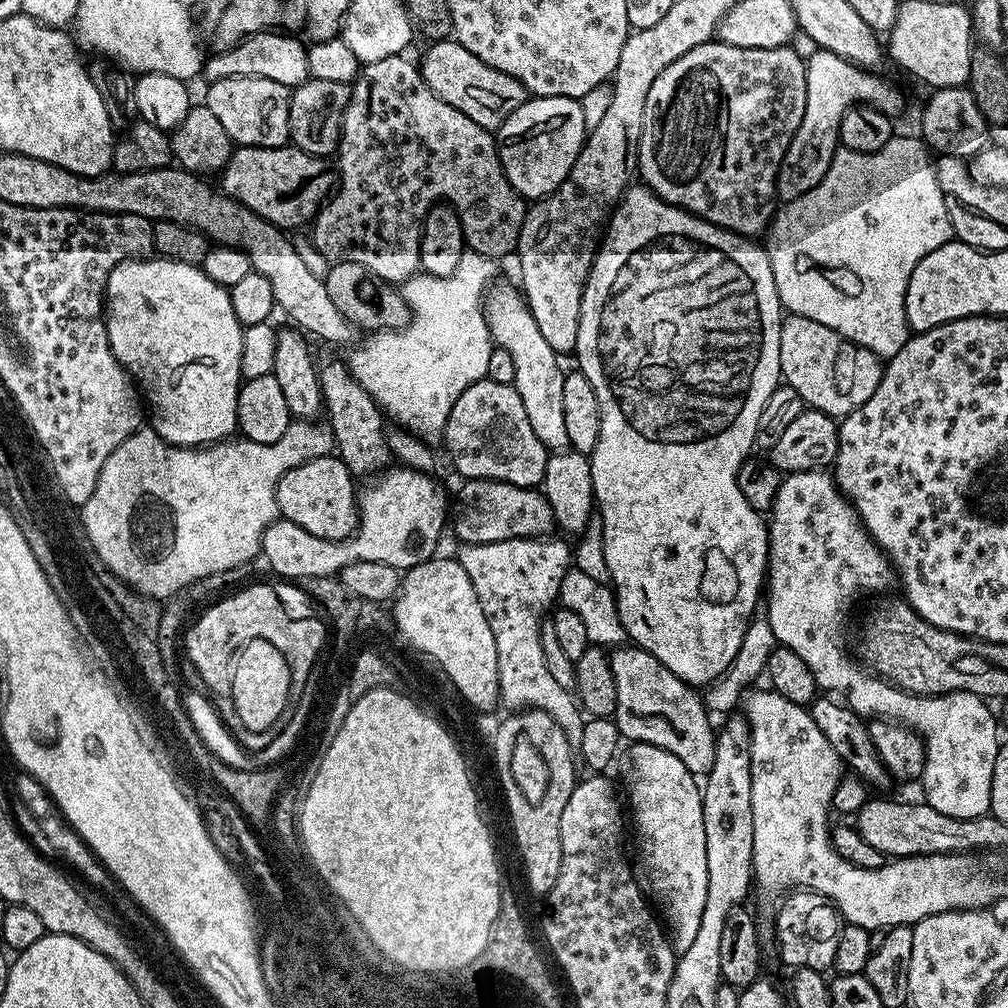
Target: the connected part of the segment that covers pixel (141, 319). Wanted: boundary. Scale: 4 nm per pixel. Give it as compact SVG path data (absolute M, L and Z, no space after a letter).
M149 258L146 260L124 260L108 275L108 285L104 291L106 297L106 327L108 330L108 345L114 354L114 358L124 368L124 371L132 377L146 401L146 408L152 411L150 426L167 444L173 444L176 448L195 448L207 446L222 440L229 439L237 431L236 411L238 410L238 394L242 377L240 375L240 363L242 362L242 334L244 328L238 322L232 305L232 294L229 289L223 288L214 278L206 278L203 267L178 262L177 260L165 260L163 258Z

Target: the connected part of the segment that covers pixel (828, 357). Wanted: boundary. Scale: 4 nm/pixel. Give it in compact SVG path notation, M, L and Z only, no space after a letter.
M791 314L783 317L780 325L780 375L804 399L808 408L825 412L833 418L849 416L874 390L884 373L881 357L870 350L850 342L842 334L814 322Z

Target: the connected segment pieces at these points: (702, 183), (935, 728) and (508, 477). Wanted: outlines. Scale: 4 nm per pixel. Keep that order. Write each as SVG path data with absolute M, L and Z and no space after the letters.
M709 42L690 50L690 54L682 54L678 62L666 66L658 78L650 86L646 94L646 110L642 122L642 138L640 139L640 159L638 161L638 176L645 185L651 188L661 200L673 204L675 208L682 208L701 220L724 228L727 232L734 232L737 236L756 238L759 232L767 233L770 221L773 219L773 209L764 208L773 203L776 195L776 175L782 166L782 158L786 154L786 146L790 146L790 138L798 130L802 122L802 114L806 114L806 60L795 52L795 47L783 48L739 48L719 42Z
M824 470L787 473L778 486L766 523L766 615L777 645L794 650L810 666L817 689L839 694L859 716L886 718L892 711L893 721L919 735L924 742L923 799L934 810L942 810L950 818L989 815L994 762L1002 743L1001 737L996 737L996 720L988 709L989 701L972 692L915 696L881 680L855 659L848 660L840 631L848 624L852 599L859 592L886 591L894 584L894 569L864 529L852 503L841 496L835 479Z
M485 378L462 390L462 398L454 402L450 418L446 418L442 444L448 447L452 464L461 472L461 477L469 480L501 480L523 488L543 485L550 452L540 441L538 434L534 434L530 418L526 418L526 406L522 406L522 398L515 384L503 384Z

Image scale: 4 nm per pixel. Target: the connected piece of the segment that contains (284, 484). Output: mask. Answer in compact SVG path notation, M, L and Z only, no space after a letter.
M331 455L316 456L313 460L301 459L294 466L294 470L282 474L282 478L278 482L276 501L280 507L280 516L283 519L294 522L298 526L302 526L302 530L310 530L310 534L314 534L318 538L344 540L347 536L355 532L356 526L360 522L358 488L352 485L354 483L354 477L349 472L348 467L340 461L339 455Z

